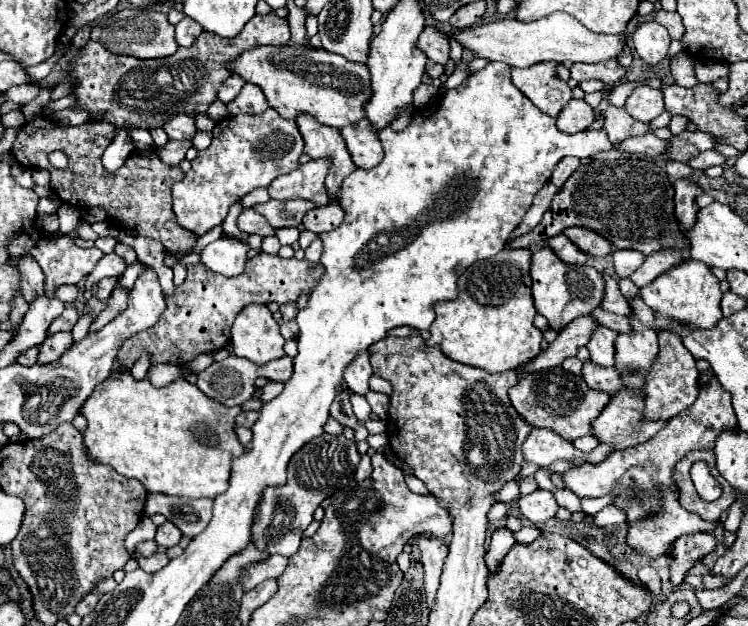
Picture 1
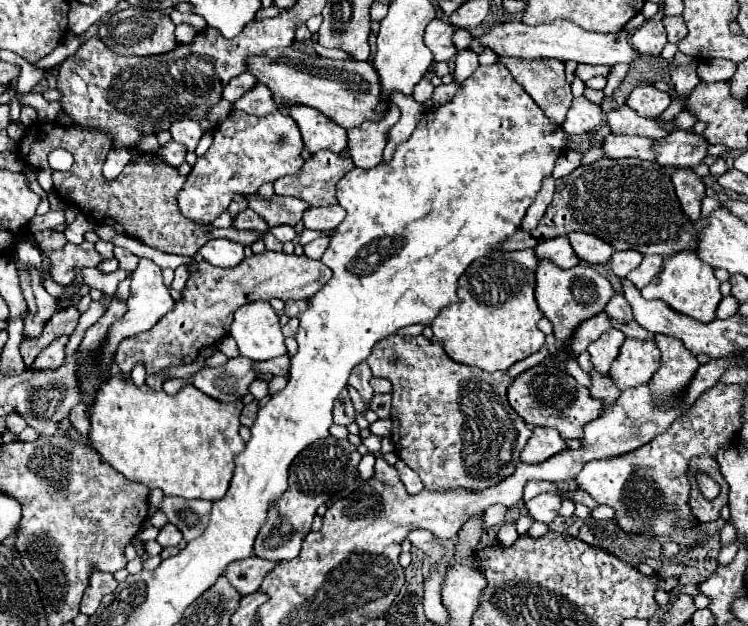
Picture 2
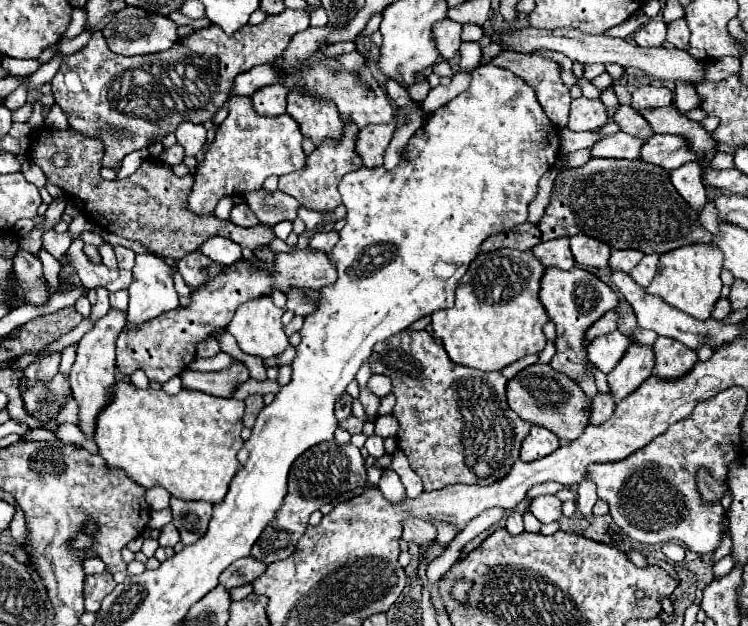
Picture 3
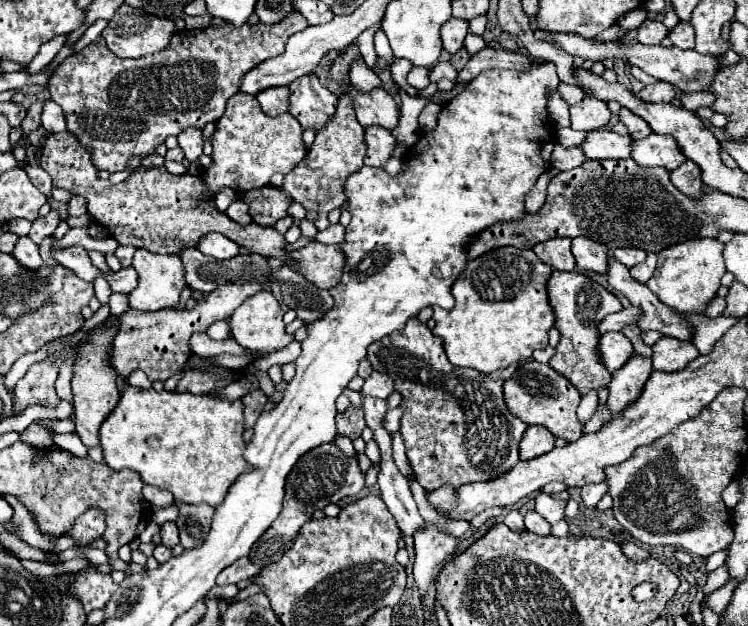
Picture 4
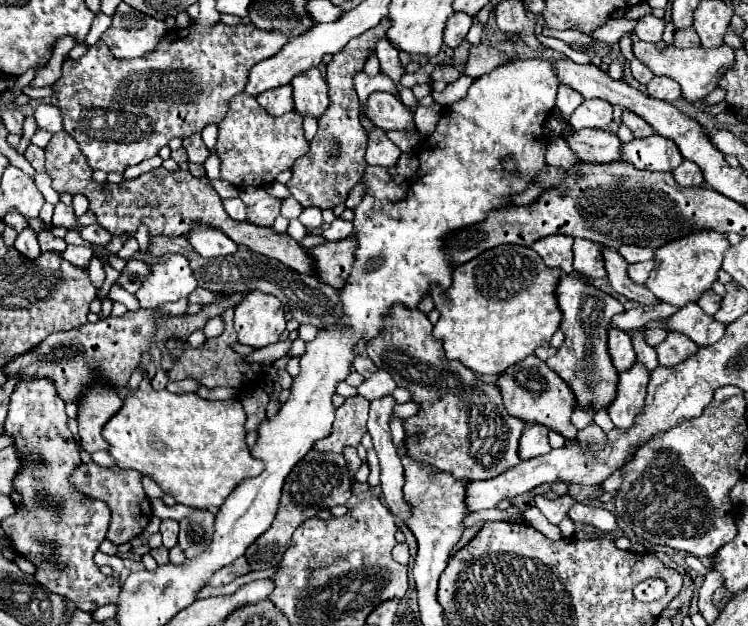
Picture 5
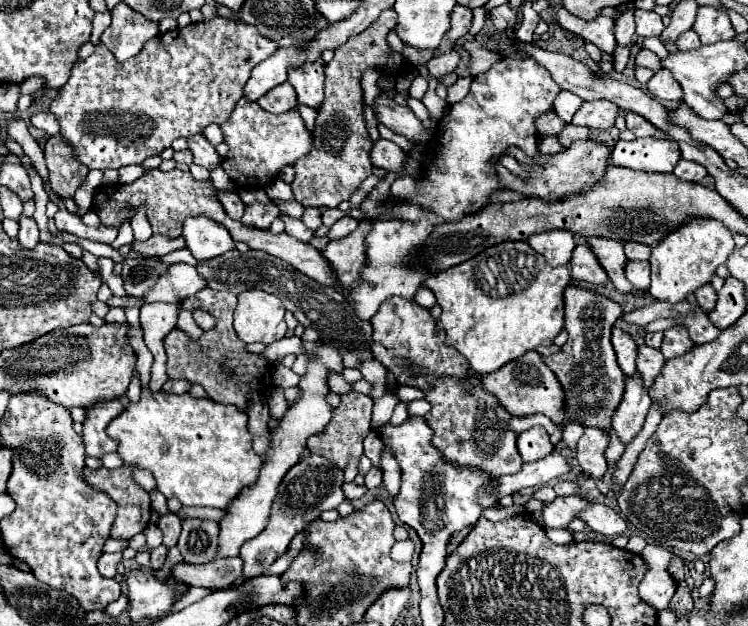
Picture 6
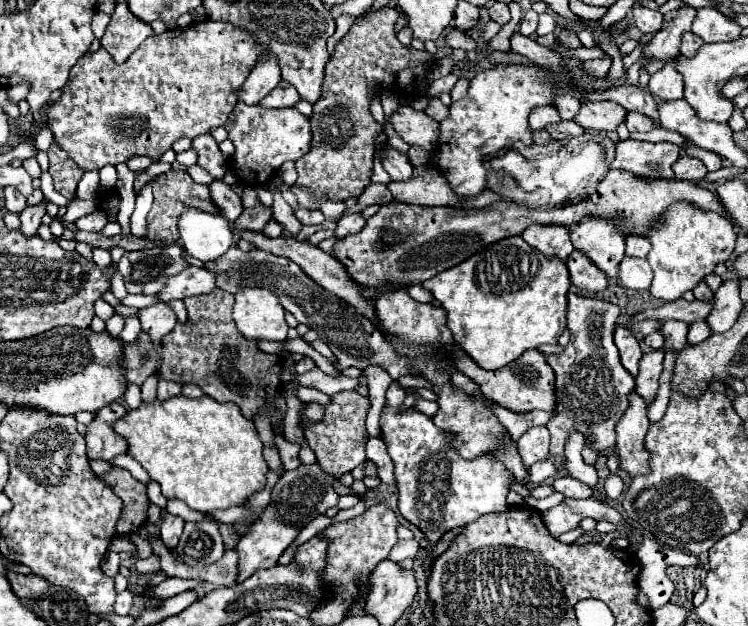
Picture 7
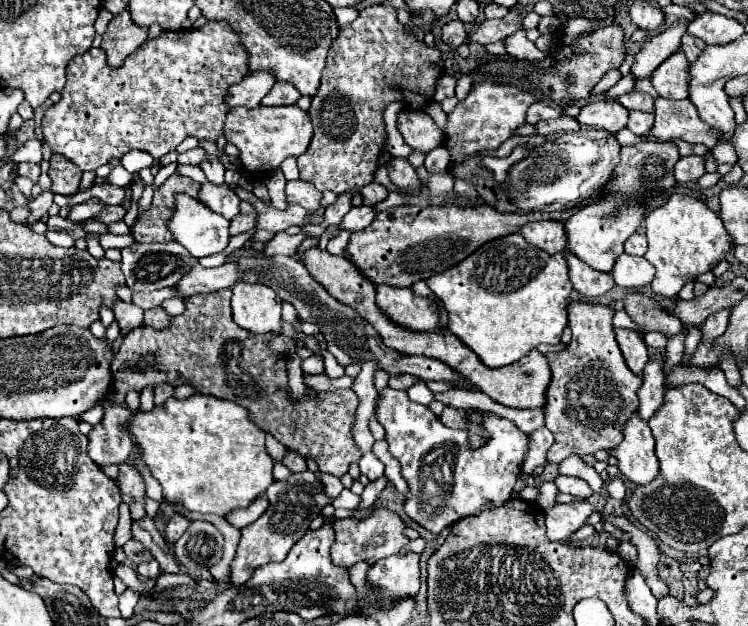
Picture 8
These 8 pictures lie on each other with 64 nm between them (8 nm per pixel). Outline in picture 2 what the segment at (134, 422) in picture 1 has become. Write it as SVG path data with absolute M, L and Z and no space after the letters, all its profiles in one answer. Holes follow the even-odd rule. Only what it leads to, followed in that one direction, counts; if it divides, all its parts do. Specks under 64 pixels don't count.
M110 374L106 382L100 384L92 406L86 410L90 418L88 440L104 462L132 482L140 482L150 490L160 488L166 496L202 498L214 502L226 494L234 470L234 458L244 450L244 442L238 434L242 408L244 404L240 400L230 404L218 402L192 384L184 384L178 394L170 396L164 390L156 392L148 384L136 386L130 376Z

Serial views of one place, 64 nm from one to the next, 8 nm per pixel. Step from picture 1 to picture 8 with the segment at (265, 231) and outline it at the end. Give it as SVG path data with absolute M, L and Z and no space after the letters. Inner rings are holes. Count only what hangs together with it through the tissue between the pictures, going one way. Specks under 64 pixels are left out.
M204 182L200 188L200 200L210 210L214 210L216 214L222 214L228 220L232 220L240 212L240 198L226 184L218 186L212 182Z

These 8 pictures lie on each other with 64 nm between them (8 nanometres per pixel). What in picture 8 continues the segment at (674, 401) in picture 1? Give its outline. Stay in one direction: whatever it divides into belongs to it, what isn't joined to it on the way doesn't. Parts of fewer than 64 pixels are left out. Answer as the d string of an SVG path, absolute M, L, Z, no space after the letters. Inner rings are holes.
M632 292L624 298L624 308L632 316L634 322L644 326L646 330L660 332L666 338L672 338L684 330L684 324L678 318L670 316L652 298L642 296L638 292Z

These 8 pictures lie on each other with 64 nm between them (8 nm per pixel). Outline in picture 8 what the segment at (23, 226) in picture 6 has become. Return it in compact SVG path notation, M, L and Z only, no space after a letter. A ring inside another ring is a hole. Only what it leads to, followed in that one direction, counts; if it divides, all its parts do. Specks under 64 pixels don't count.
M42 192L36 200L32 200L30 204L28 204L28 208L30 208L30 216L28 216L28 220L24 222L26 226L32 226L34 222L38 222L44 214L48 214L48 208L52 206L52 192Z

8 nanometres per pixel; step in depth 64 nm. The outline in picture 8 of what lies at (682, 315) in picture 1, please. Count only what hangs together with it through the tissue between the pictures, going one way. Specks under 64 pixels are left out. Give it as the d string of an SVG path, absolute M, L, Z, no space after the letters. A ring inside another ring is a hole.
M682 194L670 196L664 206L646 218L646 238L650 246L644 258L656 268L656 276L650 286L654 294L666 298L676 298L686 282L712 270L732 248L732 236L726 232L720 216L704 202Z

